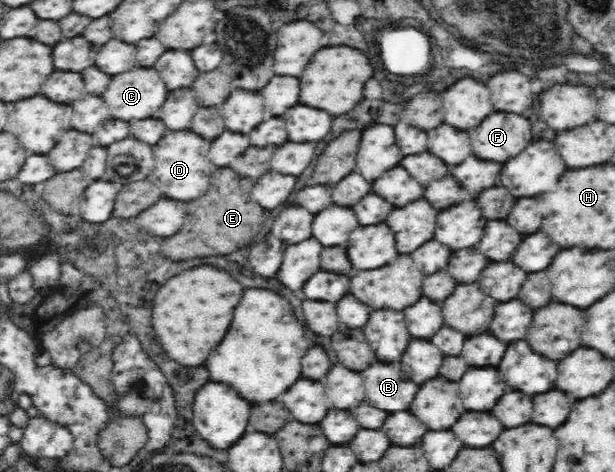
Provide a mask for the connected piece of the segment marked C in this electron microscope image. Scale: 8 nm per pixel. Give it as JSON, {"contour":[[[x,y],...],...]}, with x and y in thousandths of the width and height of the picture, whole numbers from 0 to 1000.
{"contour":[[[223,144],[184,161],[167,212],[187,250],[233,254],[249,246],[272,208],[272,186],[249,144]]]}

